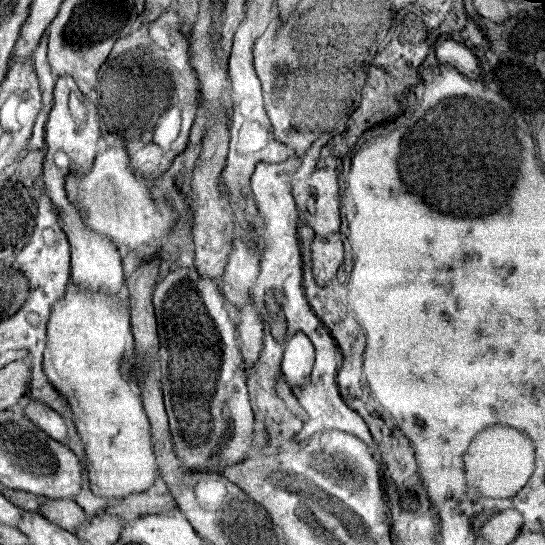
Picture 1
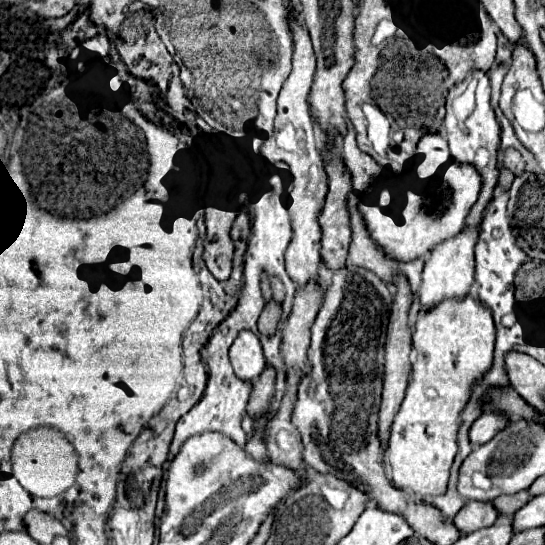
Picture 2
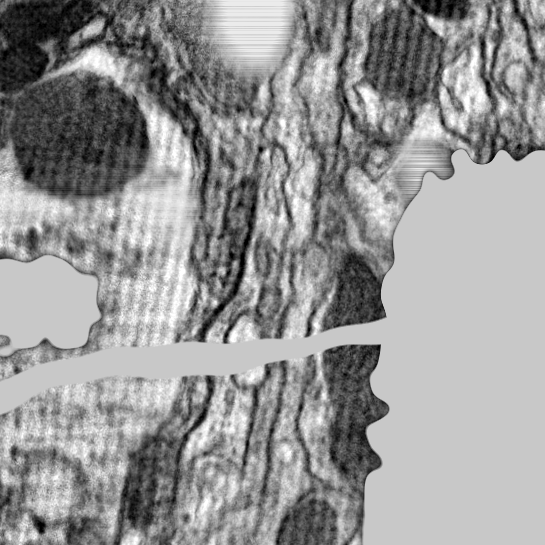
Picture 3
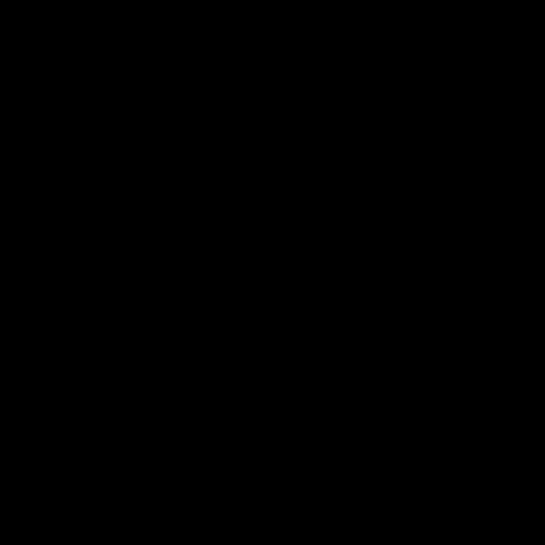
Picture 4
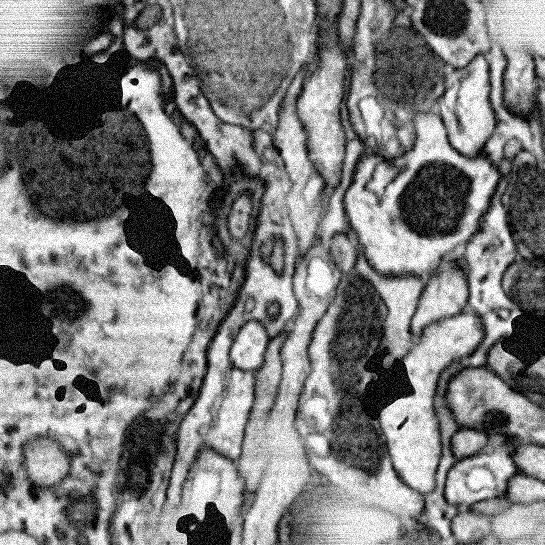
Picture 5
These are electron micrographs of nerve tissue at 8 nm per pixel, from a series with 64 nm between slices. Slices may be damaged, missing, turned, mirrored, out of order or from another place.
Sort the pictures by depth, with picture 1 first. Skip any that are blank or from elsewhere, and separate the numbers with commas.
1, 2, 3, 5

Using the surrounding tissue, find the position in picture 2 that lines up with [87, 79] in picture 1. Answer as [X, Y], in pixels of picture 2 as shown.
[457, 79]

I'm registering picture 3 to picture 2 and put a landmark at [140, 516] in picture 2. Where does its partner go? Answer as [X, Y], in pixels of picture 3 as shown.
[146, 540]

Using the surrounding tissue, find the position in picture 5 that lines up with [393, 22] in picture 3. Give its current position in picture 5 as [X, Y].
[397, 41]

